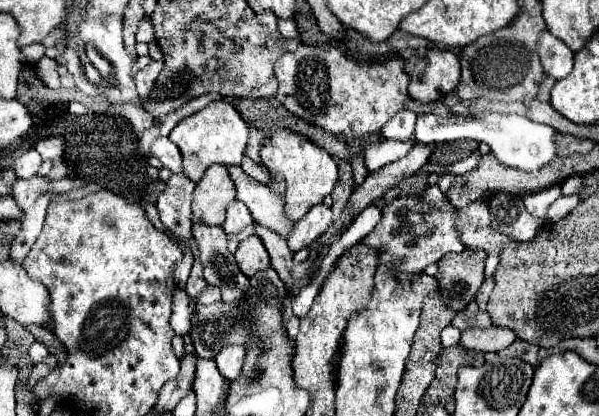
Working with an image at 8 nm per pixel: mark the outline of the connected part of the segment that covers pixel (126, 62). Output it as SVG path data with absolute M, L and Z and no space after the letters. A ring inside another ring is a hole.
M103 17L99 21L87 21L83 19L79 25L79 33L69 41L65 49L65 63L69 73L75 77L77 87L85 95L103 95L109 103L133 103L139 99L131 75L133 67L133 57L127 55L123 47L123 35L121 35L121 25L123 17ZM97 61L105 61L109 65L109 73L99 73L95 67Z

